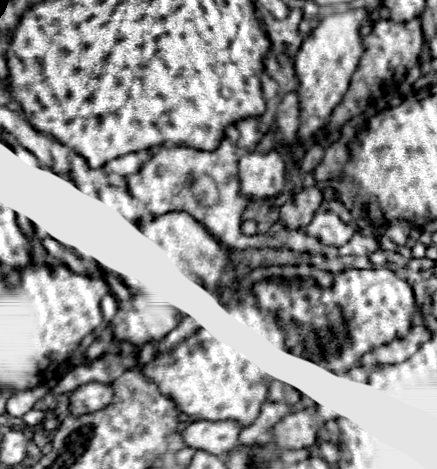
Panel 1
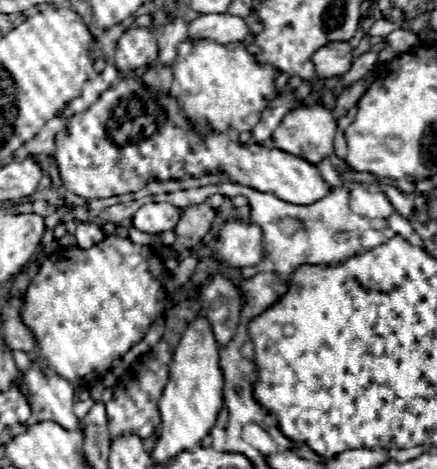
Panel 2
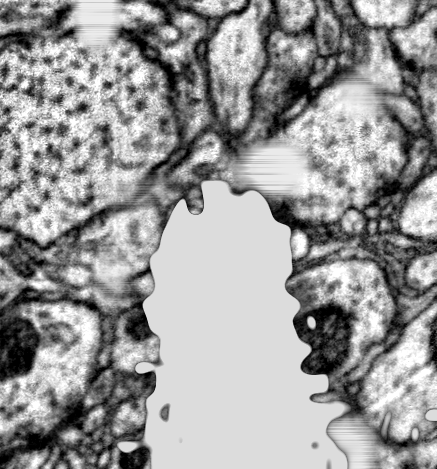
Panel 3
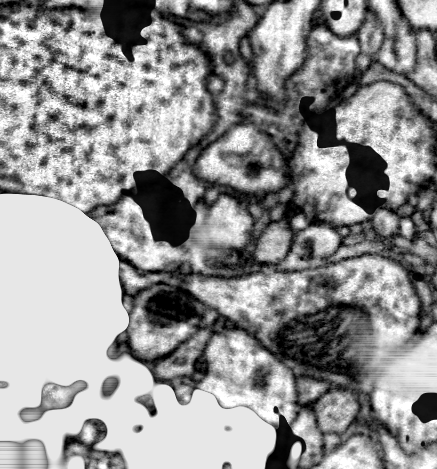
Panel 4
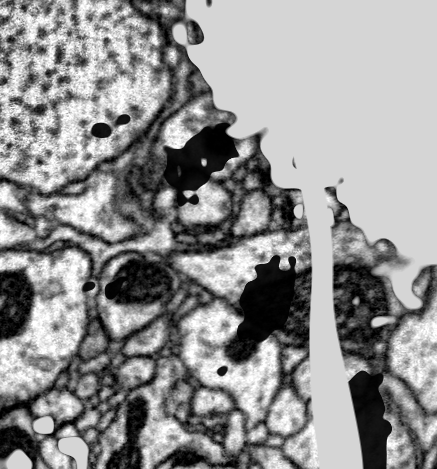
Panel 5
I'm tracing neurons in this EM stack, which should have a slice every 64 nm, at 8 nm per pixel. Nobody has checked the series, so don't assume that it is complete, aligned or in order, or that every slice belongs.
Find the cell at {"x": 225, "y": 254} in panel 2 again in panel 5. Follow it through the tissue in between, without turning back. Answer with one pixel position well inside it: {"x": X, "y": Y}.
{"x": 203, "y": 200}

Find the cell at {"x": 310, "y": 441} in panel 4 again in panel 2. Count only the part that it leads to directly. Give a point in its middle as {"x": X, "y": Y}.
{"x": 168, "y": 36}

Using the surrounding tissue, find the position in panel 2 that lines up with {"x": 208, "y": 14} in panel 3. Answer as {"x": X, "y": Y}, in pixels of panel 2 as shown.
{"x": 212, "y": 451}

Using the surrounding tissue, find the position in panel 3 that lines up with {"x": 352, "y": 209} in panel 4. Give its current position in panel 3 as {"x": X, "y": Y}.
{"x": 321, "y": 215}

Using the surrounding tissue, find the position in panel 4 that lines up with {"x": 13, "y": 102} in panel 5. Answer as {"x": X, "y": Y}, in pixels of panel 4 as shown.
{"x": 48, "y": 120}

